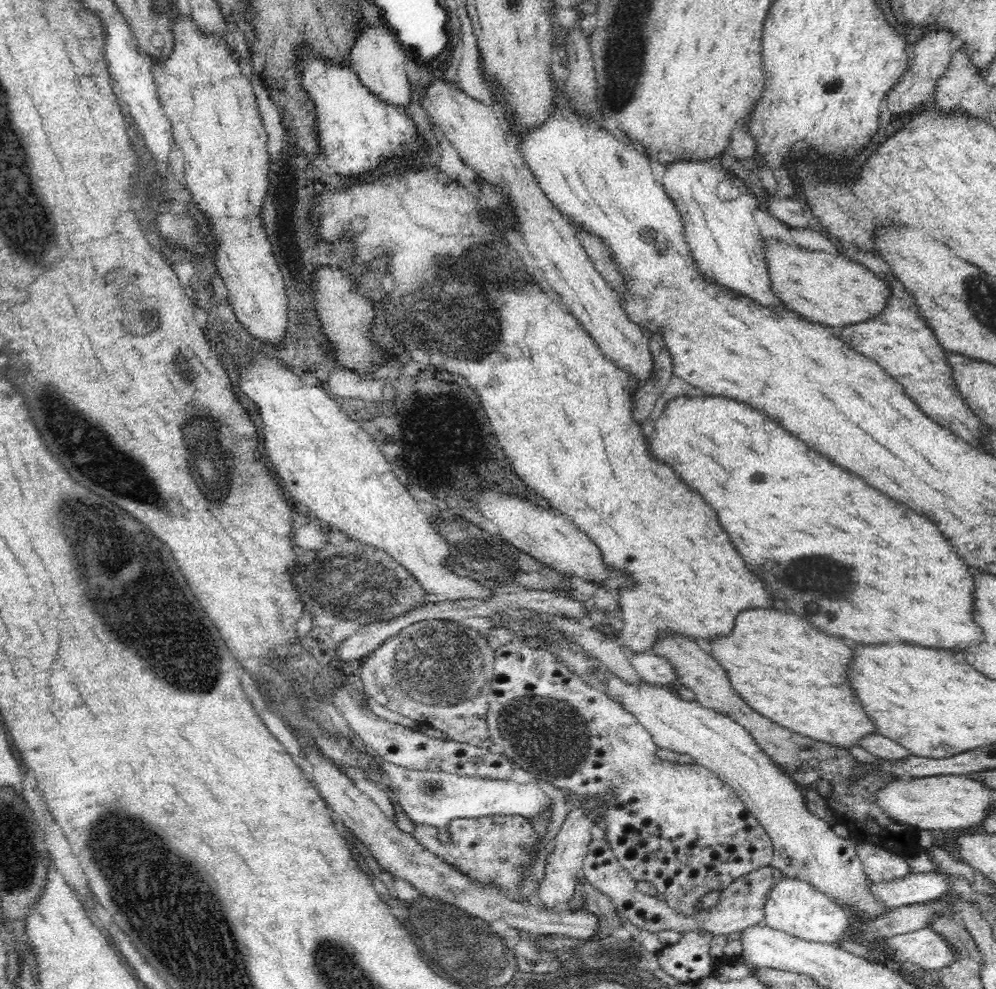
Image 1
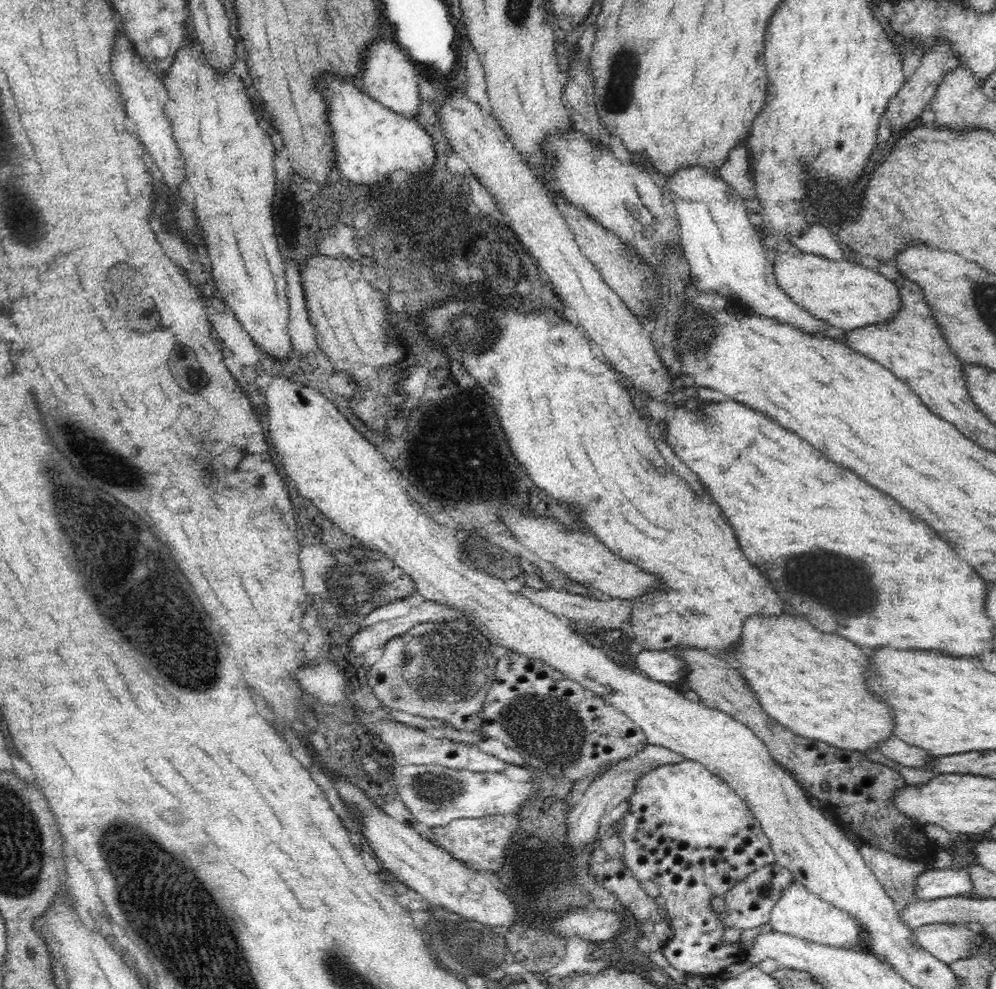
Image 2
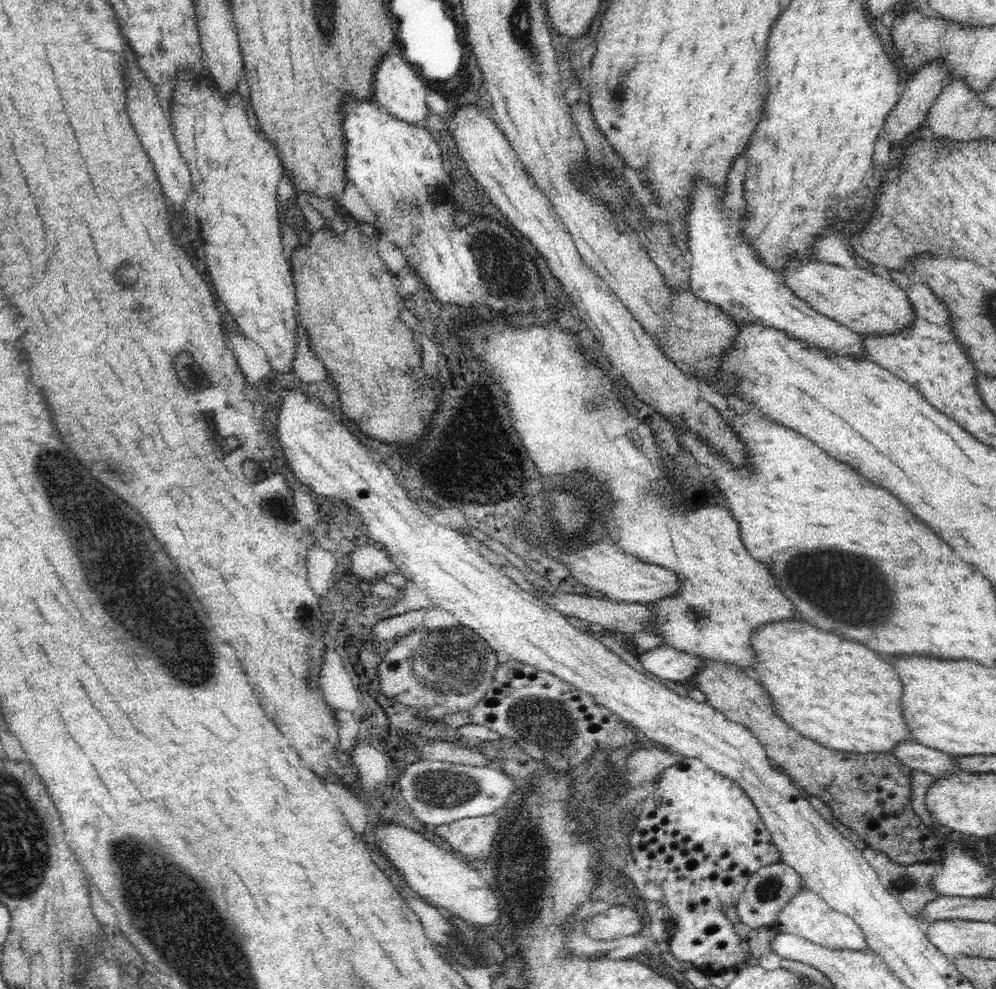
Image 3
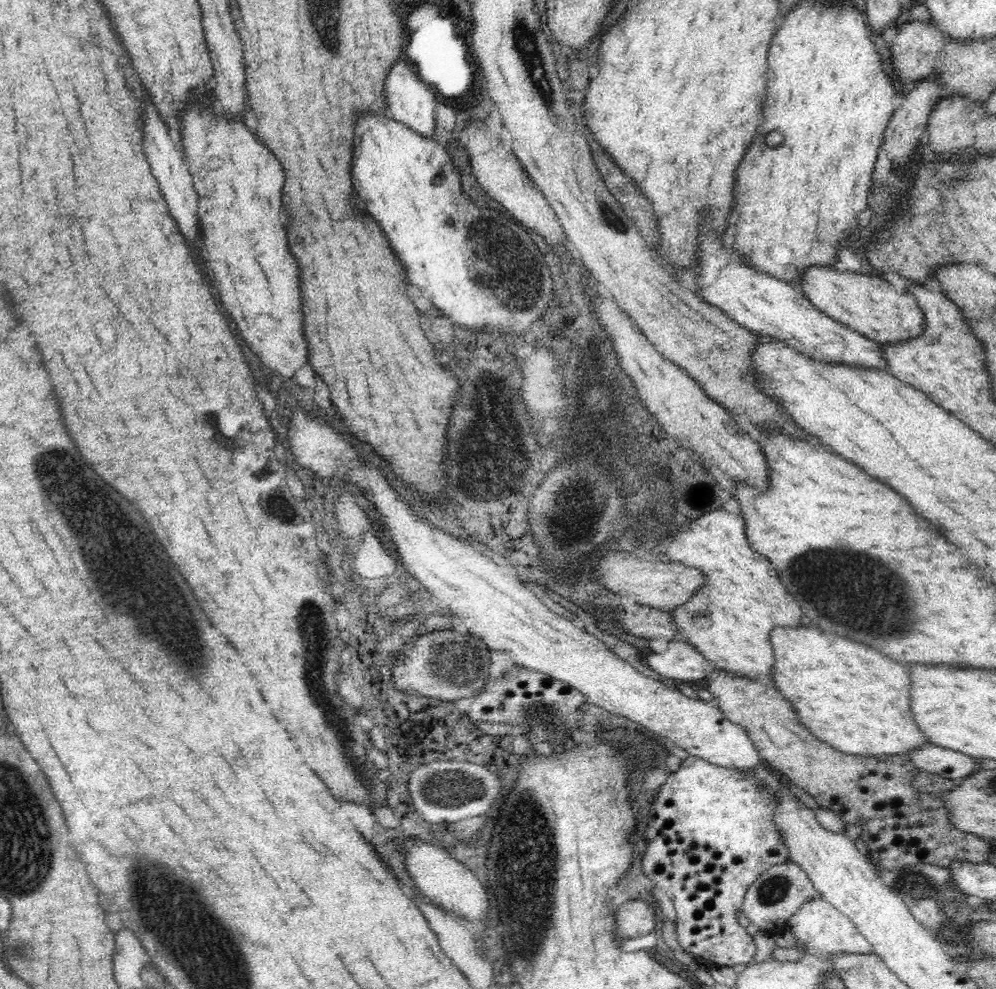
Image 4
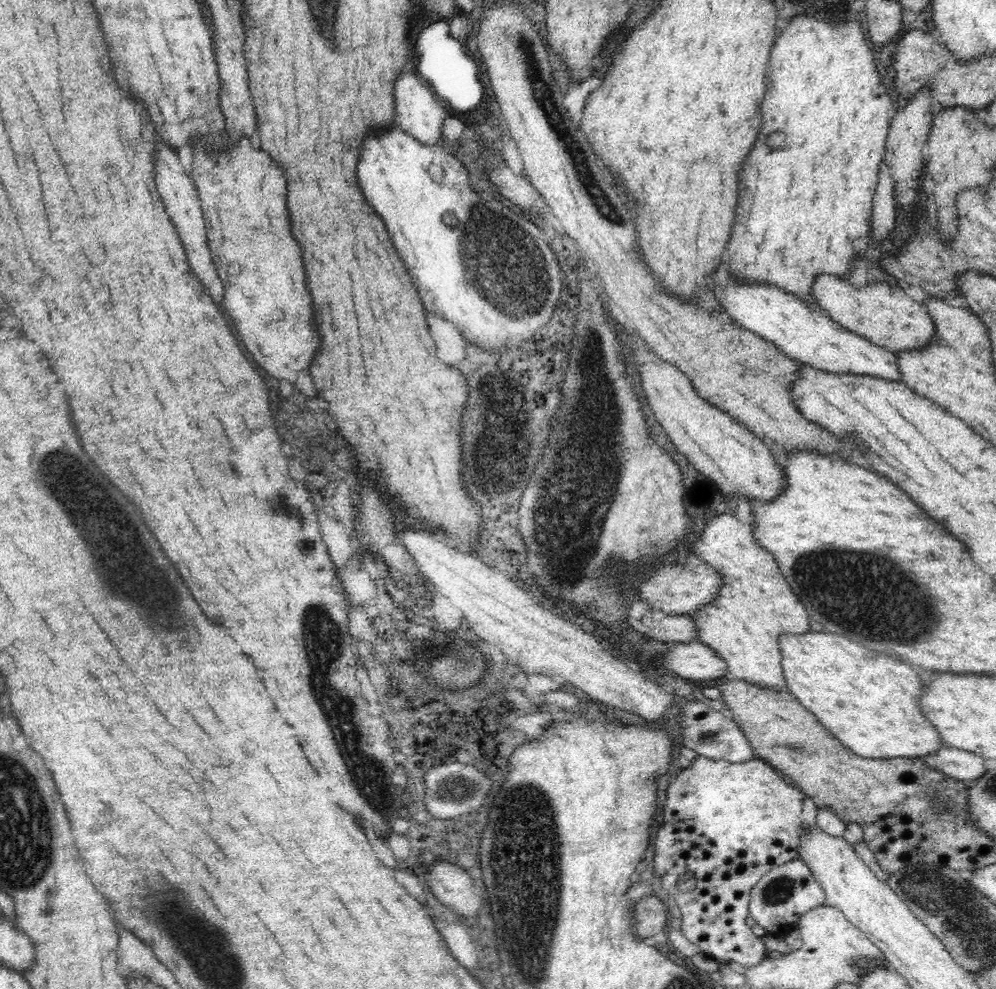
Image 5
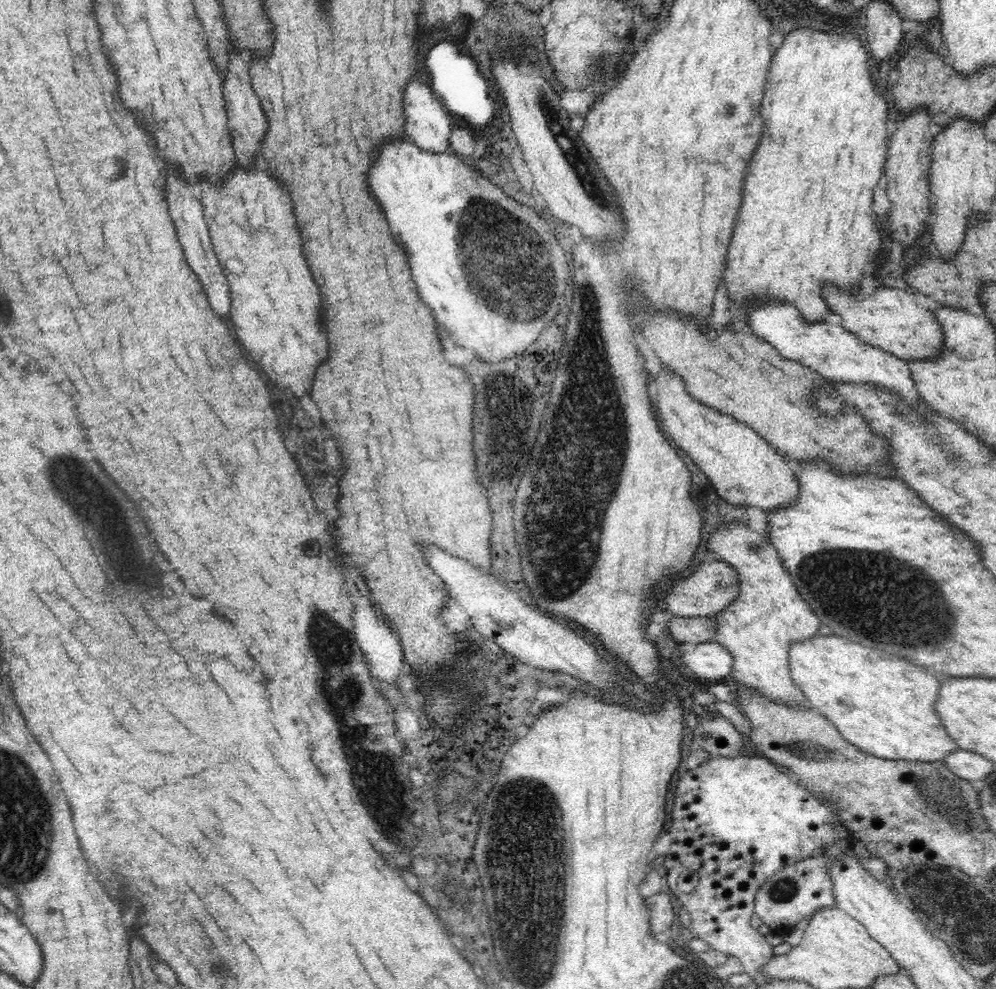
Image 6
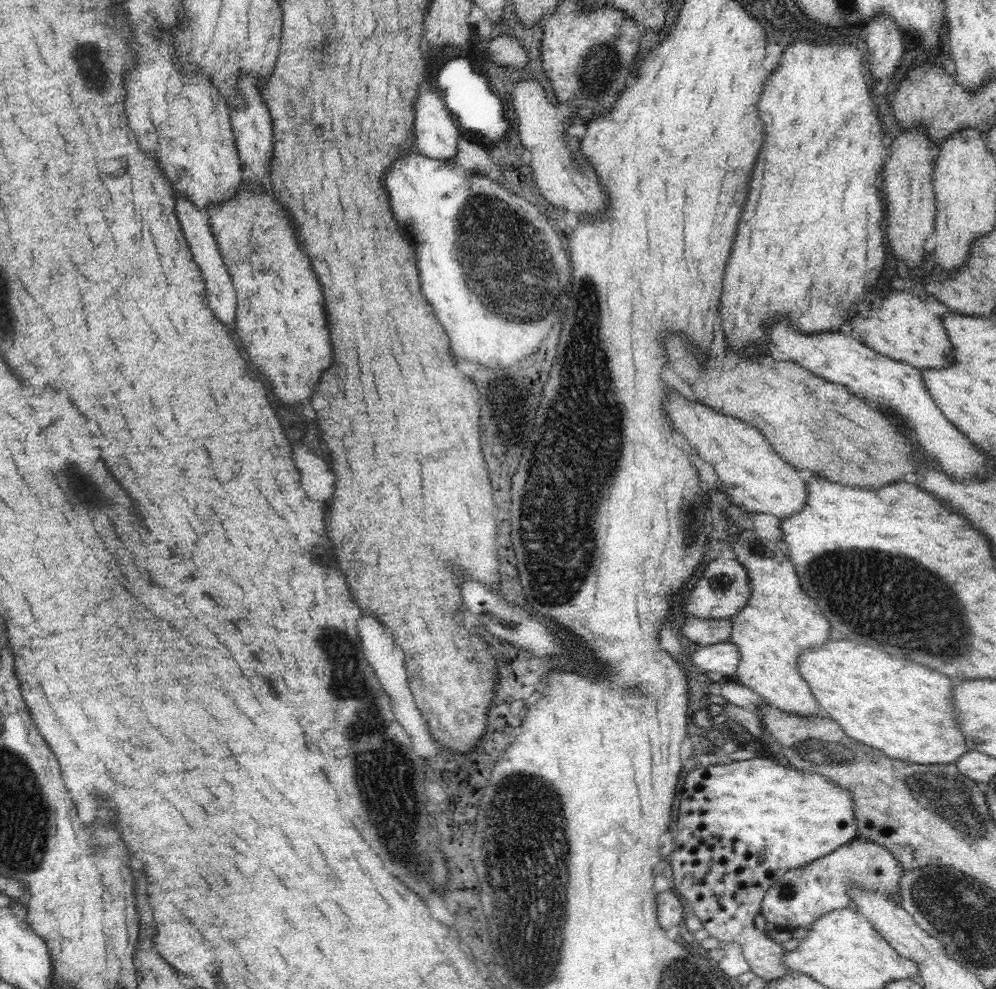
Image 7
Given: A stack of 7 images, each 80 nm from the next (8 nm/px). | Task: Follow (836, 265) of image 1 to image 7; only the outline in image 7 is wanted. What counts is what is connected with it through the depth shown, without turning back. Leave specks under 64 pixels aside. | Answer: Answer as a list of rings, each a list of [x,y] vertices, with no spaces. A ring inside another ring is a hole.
[[[894,289],[881,299],[879,310],[868,310],[864,318],[852,315],[849,323],[854,332],[864,335],[866,346],[914,368],[941,369],[953,361],[953,348],[941,317],[928,311],[925,302],[914,294]]]

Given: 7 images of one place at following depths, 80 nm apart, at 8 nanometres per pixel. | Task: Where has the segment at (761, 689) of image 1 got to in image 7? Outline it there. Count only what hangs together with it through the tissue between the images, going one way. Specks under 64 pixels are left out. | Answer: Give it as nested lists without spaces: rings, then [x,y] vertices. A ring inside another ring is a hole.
[[[830,640],[819,647],[802,651],[797,663],[799,674],[807,681],[819,706],[842,726],[844,734],[850,739],[875,748],[890,758],[916,764],[950,764],[956,762],[962,752],[968,752],[950,702],[952,682],[948,676],[932,672],[910,660],[892,658],[884,650],[842,640]]]

